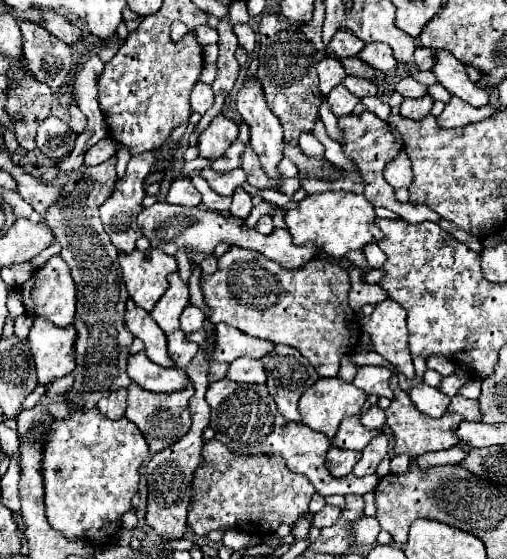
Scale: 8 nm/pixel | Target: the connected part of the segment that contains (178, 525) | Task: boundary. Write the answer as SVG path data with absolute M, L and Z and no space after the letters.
M198 352L192 360L192 364L186 368L186 374L190 376L190 380L194 382L194 396L190 398L190 414L192 414L192 428L188 430L188 434L178 440L178 444L172 444L170 448L164 448L162 452L154 454L150 458L150 462L146 464L146 476L148 476L148 512L146 512L146 520L148 526L154 528L154 532L162 534L168 540L176 540L184 536L186 530L186 510L190 506L190 496L192 496L192 474L194 468L198 468L198 464L202 464L202 430L208 426L208 418L210 418L210 406L204 398L206 390L208 390L208 360L206 356L202 356L202 352Z

